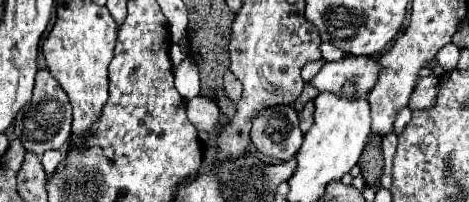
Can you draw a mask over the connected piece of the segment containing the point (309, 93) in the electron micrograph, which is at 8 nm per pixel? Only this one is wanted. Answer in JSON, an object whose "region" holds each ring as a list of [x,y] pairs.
{"region":[[[307,84],[307,86],[303,88],[303,92],[301,92],[301,96],[299,96],[299,98],[297,98],[297,102],[295,102],[295,110],[297,110],[297,112],[301,112],[301,110],[303,110],[303,106],[305,106],[309,100],[313,100],[317,94],[319,94],[319,92],[317,92],[317,88],[313,88],[311,84]]]}

